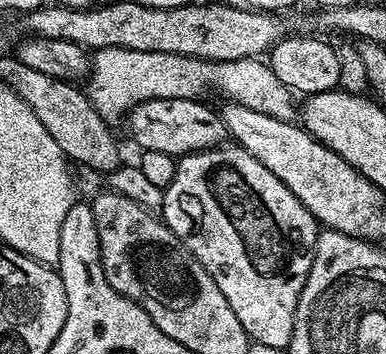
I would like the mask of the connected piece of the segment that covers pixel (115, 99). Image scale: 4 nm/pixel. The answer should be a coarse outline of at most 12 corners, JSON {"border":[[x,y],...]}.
{"border":[[93,52],[107,121],[149,99],[223,100],[290,121],[295,96],[262,57]]}

